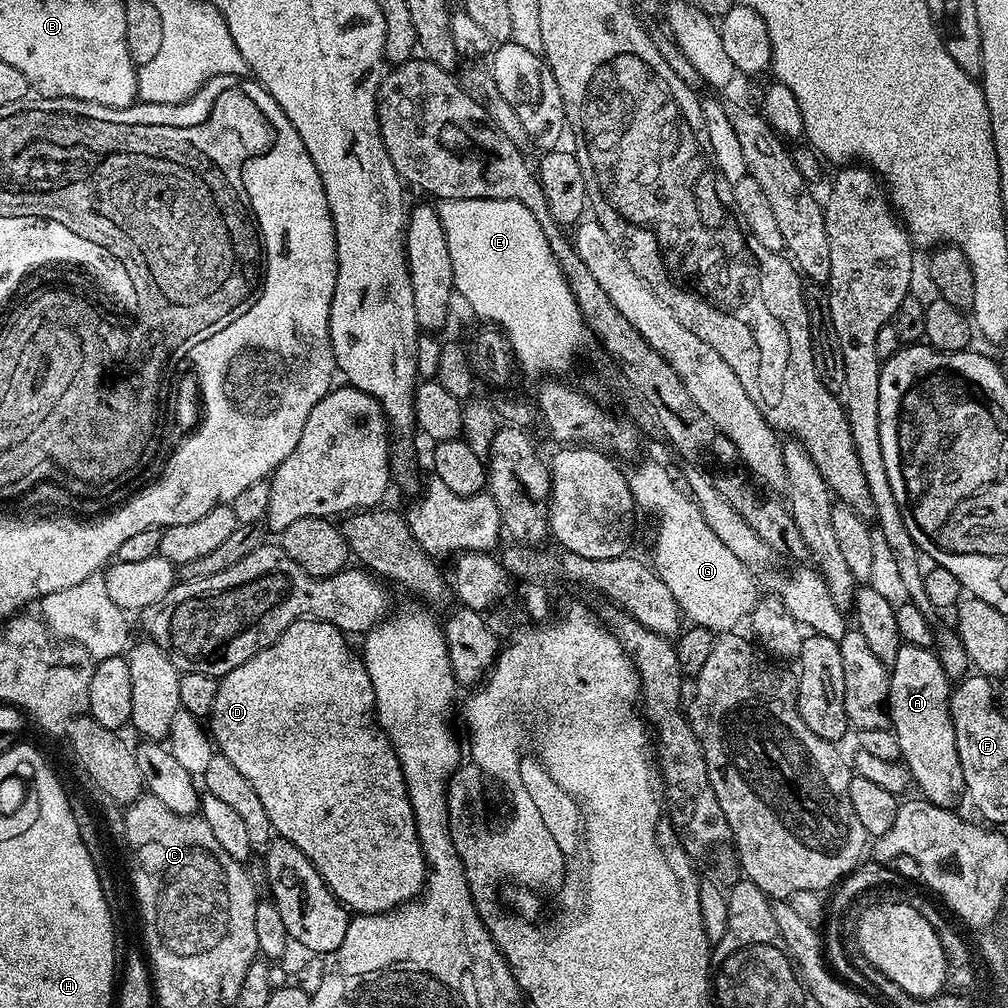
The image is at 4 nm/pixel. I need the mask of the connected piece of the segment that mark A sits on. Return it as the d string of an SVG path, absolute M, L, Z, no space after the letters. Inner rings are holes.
M901 643L898 654L890 666L890 728L895 732L900 747L899 759L912 775L912 784L920 787L919 795L928 800L935 808L957 807L960 796L965 795L962 762L958 758L956 735L952 725L952 713L948 710L950 699L950 679L940 665L937 653L932 648L923 648L914 644Z

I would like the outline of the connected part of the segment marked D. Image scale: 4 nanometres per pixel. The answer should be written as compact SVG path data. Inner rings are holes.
M321 620L294 621L268 648L254 654L254 658L242 662L242 666L219 677L218 698L214 698L214 710L210 717L210 736L219 755L230 758L230 763L243 774L246 782L254 786L254 794L258 794L262 807L270 817L273 833L279 839L288 840L298 846L298 850L306 854L306 858L316 867L328 889L349 913L369 916L379 912L391 912L399 904L406 904L419 896L424 890L425 880L428 879L428 864L424 861L422 846L416 833L416 819L410 794L406 790L402 766L398 762L392 741L388 739L376 718L376 695L370 682L370 674L363 659L357 653L356 656L352 653L348 640L349 637L340 629Z

